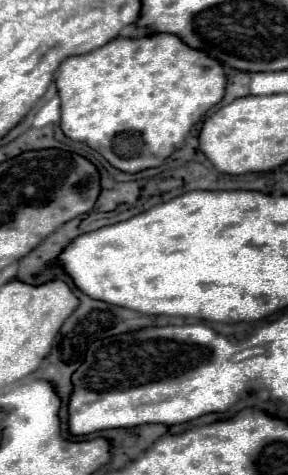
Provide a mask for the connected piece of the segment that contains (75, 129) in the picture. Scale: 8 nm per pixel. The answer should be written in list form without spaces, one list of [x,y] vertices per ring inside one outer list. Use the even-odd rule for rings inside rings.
[[[149,34],[149,36],[135,36],[135,38],[115,38],[109,44],[101,46],[89,54],[69,56],[59,66],[57,90],[59,90],[59,98],[61,98],[61,128],[63,128],[67,138],[77,140],[77,142],[85,142],[87,146],[97,150],[103,158],[107,158],[115,168],[119,168],[123,172],[139,172],[139,170],[145,170],[151,166],[159,166],[173,150],[177,150],[183,144],[183,140],[189,134],[189,130],[193,128],[193,124],[199,122],[213,106],[217,106],[223,100],[225,84],[227,84],[227,78],[223,72],[223,64],[217,62],[215,58],[209,58],[203,50],[193,50],[193,48],[185,46],[175,34]]]

